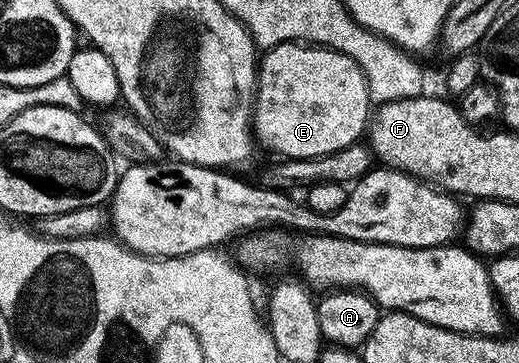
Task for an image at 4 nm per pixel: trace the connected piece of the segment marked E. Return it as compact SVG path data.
M286 41L280 45L266 50L262 54L261 60L257 65L259 71L259 80L255 87L255 111L253 114L253 133L257 138L258 144L268 145L280 158L289 157L324 157L333 151L341 151L345 147L356 144L360 140L359 137L364 136L365 130L369 125L369 114L373 109L373 102L369 91L367 90L367 76L361 71L361 67L349 55L339 52L337 49L328 49L310 43L296 43Z

